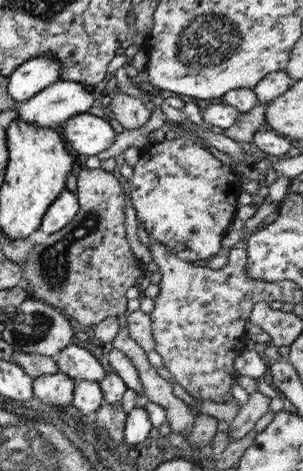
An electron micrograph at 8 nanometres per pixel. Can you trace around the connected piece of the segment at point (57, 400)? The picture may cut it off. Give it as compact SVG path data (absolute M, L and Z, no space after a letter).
M65 373L44 374L32 379L32 396L43 404L67 406L72 404L76 382Z

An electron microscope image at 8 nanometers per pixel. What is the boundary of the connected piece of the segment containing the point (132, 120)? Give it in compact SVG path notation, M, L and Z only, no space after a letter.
M117 93L108 98L108 106L111 116L123 130L137 129L149 120L150 113L141 104L141 101L133 96Z

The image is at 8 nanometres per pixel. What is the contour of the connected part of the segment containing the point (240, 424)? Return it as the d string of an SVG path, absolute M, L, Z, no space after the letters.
M255 391L249 394L247 403L240 405L237 414L230 420L227 434L233 441L243 438L252 432L253 425L269 408L269 400L265 394Z

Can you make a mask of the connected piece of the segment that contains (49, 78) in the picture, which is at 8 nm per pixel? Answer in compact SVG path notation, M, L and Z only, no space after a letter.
M49 55L32 56L7 77L7 94L16 103L23 103L59 81L60 70L62 64L57 59Z

